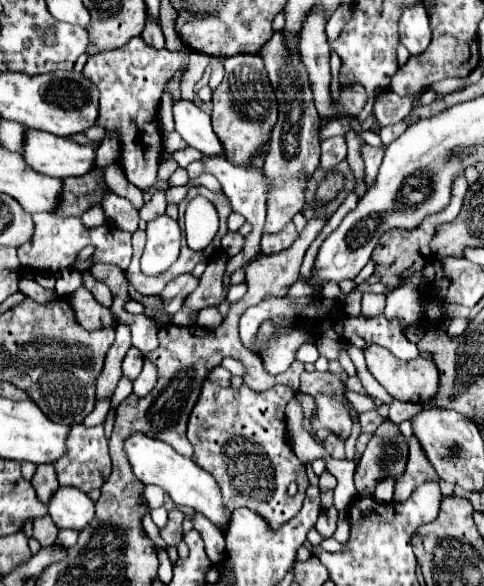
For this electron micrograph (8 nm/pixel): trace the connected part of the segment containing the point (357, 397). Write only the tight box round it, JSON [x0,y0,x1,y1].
[345,389,377,414]

